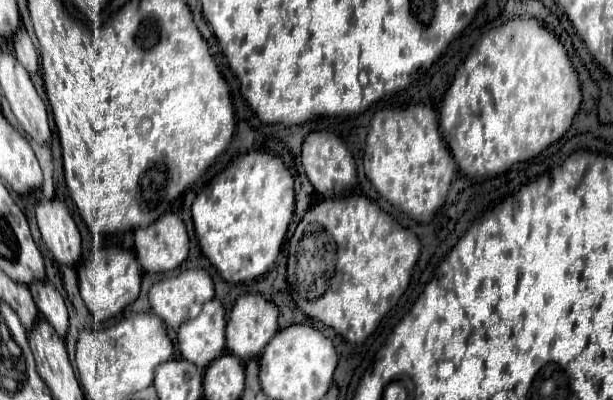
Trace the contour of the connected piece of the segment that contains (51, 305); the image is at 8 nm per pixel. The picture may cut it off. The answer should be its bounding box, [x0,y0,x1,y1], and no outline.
[29,281,69,337]

